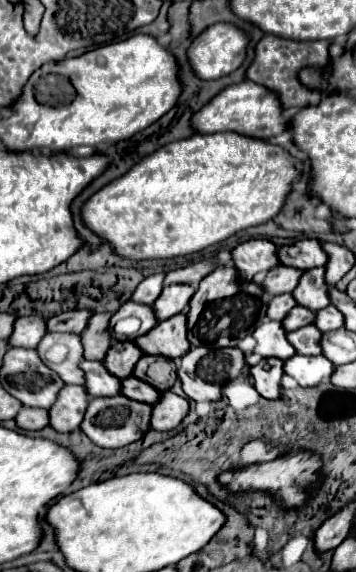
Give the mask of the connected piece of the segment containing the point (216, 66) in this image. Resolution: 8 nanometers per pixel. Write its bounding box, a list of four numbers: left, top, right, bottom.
[188,23,248,79]

